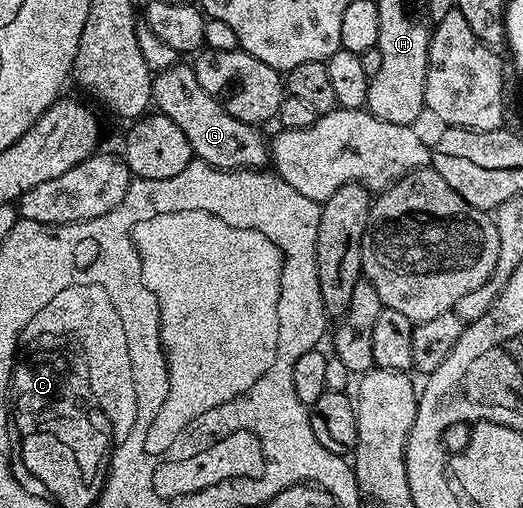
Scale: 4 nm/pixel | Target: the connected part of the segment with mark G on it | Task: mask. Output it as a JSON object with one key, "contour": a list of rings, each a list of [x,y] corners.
{"contour":[[[179,62],[167,70],[156,73],[153,79],[152,103],[162,116],[171,118],[179,130],[183,130],[187,142],[191,142],[191,150],[196,159],[207,162],[216,168],[247,168],[261,170],[270,163],[271,144],[261,133],[260,127],[239,122],[239,118],[231,118],[203,86],[199,86],[199,78],[195,78],[192,67],[188,63]]]}

